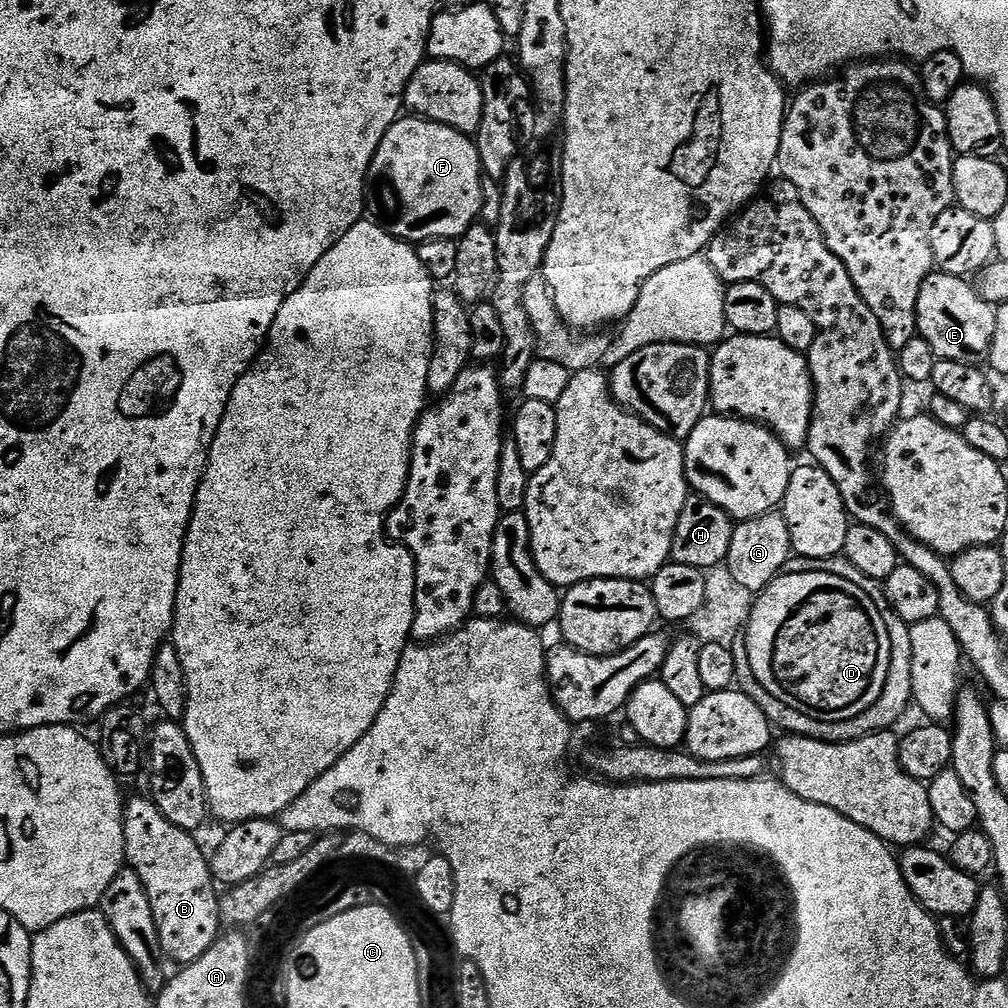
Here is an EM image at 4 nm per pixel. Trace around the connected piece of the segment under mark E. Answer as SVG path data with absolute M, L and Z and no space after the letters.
M936 270L926 278L926 282L922 282L922 290L918 294L916 330L923 340L930 342L930 350L934 350L937 360L979 365L990 350L995 317L995 307L987 304L965 277Z

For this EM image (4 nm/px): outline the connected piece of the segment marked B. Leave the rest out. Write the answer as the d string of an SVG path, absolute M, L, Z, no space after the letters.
M147 795L136 796L124 806L124 859L146 886L146 898L150 898L150 910L154 910L154 922L158 926L158 938L165 957L176 966L193 964L222 935L220 919L220 896L212 878L209 857L200 849L193 833L186 828L174 826L162 810Z

